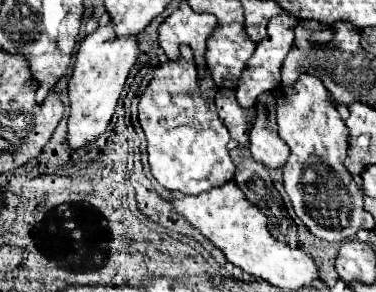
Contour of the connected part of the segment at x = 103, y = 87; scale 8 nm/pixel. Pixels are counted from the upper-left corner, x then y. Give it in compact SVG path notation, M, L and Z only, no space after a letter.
M97 27L95 33L87 35L77 51L73 73L67 81L69 91L69 121L67 121L67 143L71 151L79 151L95 143L107 129L119 95L123 91L125 79L131 67L137 63L139 45L135 37L113 37L113 27Z

